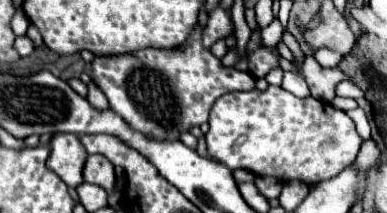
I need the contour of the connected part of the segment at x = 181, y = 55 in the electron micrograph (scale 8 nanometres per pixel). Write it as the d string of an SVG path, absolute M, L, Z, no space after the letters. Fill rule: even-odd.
M195 24L185 44L179 48L159 50L143 48L131 54L95 56L91 62L93 82L109 100L109 110L119 114L133 130L154 137L153 132L166 132L165 139L179 138L193 126L209 120L213 102L241 88L255 88L255 76L223 66L217 56L203 46L203 26Z

